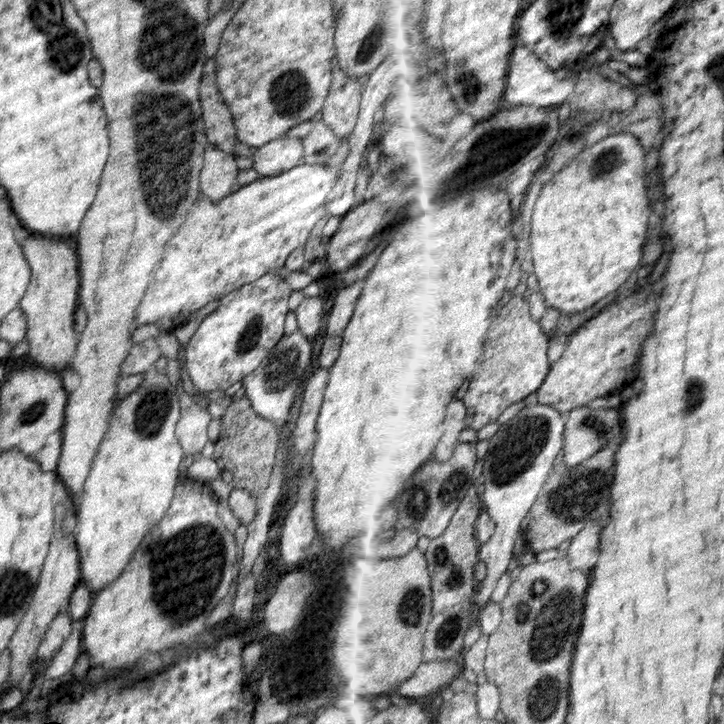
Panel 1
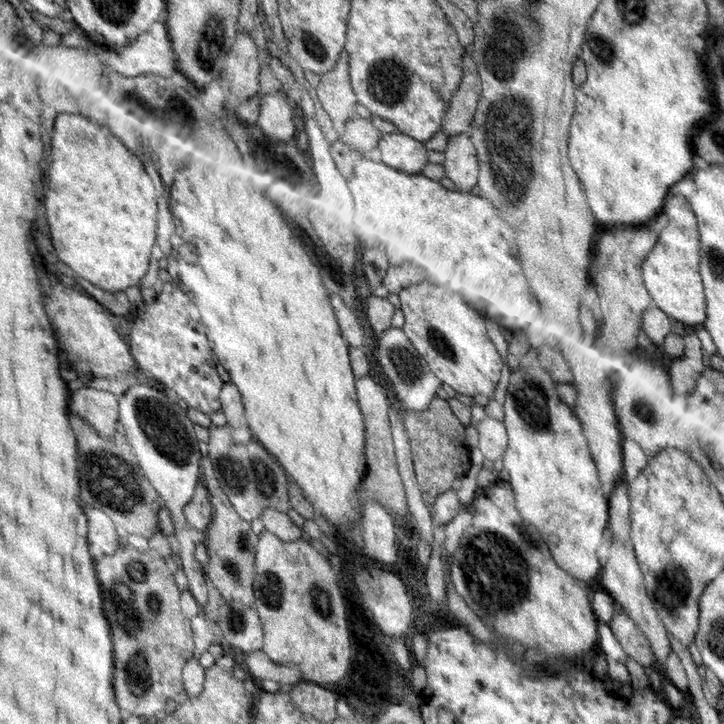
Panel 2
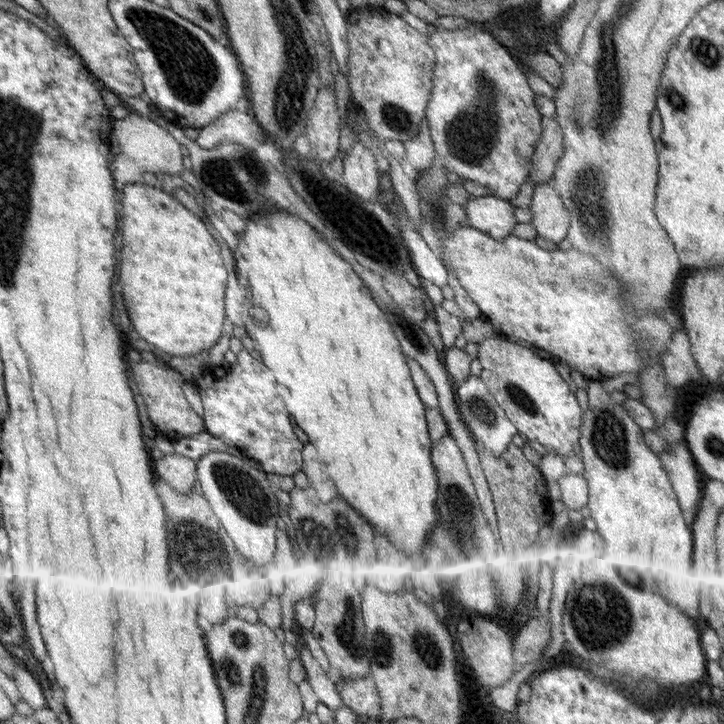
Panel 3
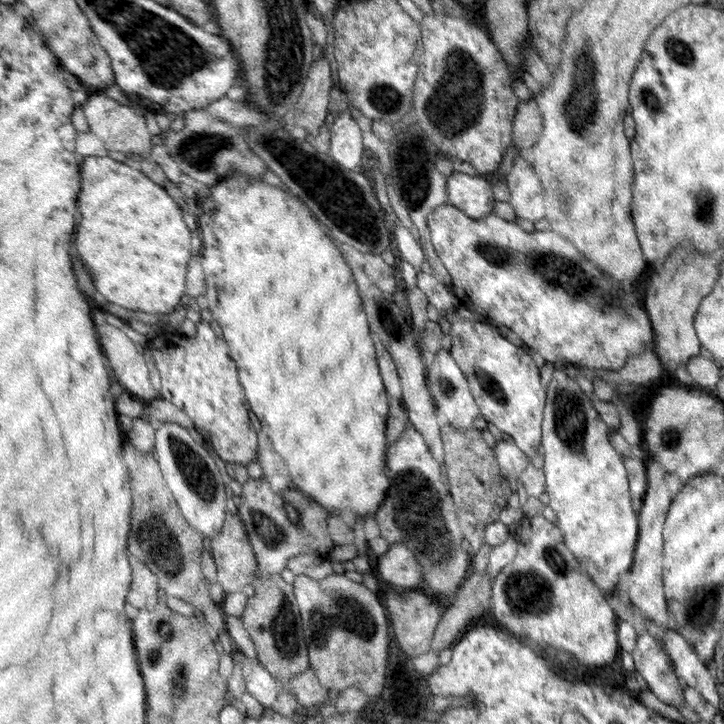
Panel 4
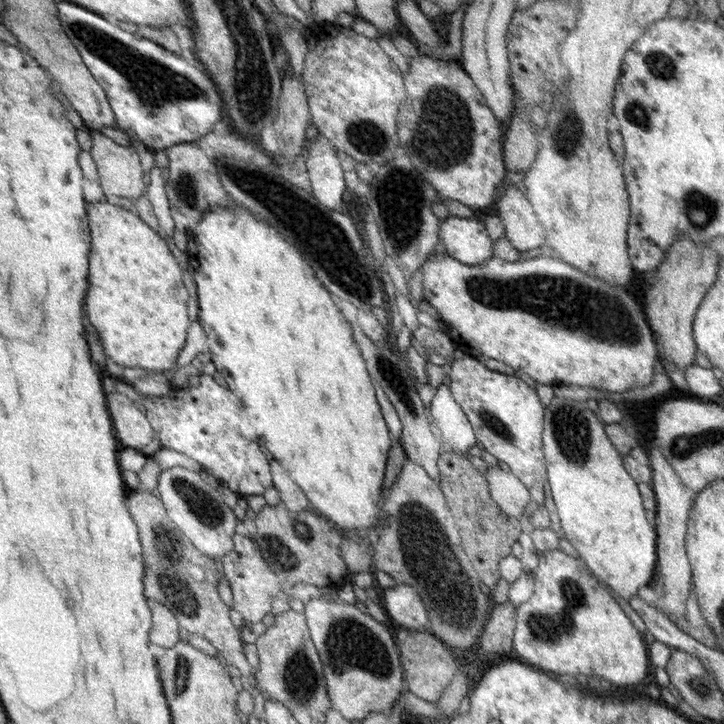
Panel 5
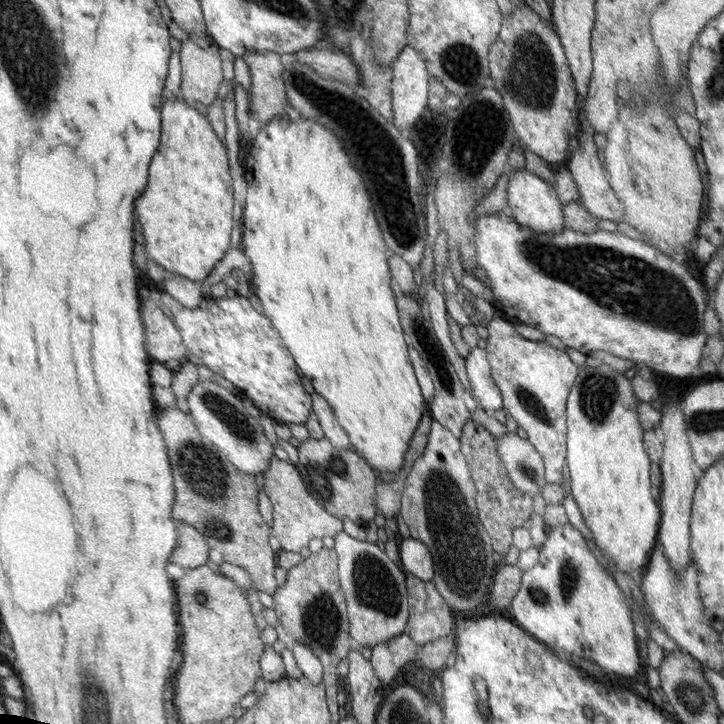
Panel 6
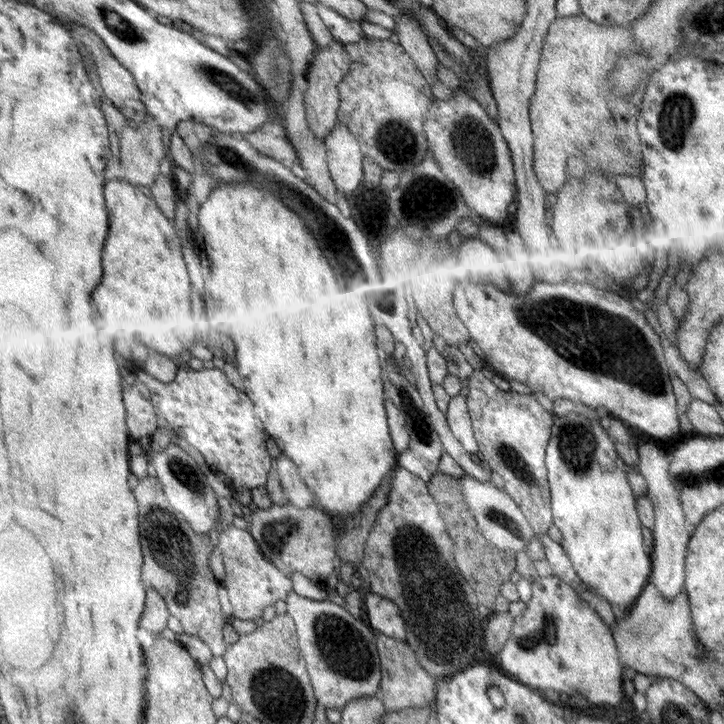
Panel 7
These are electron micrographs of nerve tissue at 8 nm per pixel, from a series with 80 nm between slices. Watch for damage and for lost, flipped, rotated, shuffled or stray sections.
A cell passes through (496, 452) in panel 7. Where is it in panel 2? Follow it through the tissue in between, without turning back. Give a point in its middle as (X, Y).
(452, 342)

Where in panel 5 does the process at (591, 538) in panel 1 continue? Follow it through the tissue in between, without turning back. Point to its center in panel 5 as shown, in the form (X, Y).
(165, 630)

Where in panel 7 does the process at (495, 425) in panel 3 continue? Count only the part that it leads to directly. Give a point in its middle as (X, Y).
(457, 415)

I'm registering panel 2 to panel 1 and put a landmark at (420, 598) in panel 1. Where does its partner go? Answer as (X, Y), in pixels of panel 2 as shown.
(261, 583)

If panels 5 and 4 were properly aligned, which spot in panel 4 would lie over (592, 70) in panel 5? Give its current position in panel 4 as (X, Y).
(608, 49)

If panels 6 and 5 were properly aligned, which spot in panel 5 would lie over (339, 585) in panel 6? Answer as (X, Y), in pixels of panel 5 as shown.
(314, 650)

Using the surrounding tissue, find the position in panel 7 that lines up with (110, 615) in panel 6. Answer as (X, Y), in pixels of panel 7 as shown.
(94, 681)

